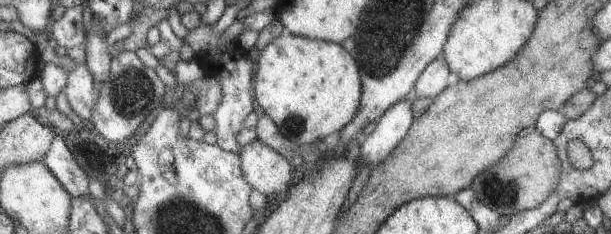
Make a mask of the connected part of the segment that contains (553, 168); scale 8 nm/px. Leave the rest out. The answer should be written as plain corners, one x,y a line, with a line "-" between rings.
536,126
518,133
510,151
498,163
474,178
471,188
476,197
500,215
514,215
539,206
559,182
561,161
553,141
545,138

